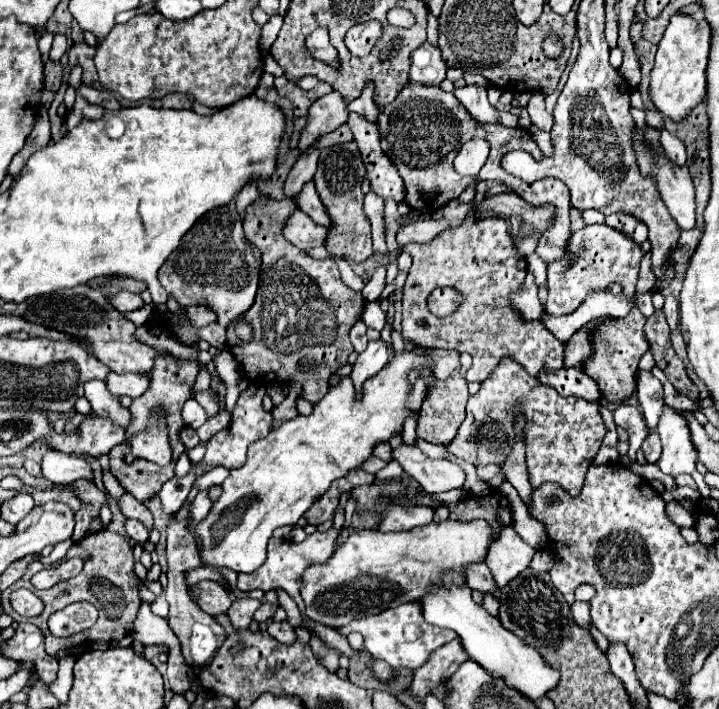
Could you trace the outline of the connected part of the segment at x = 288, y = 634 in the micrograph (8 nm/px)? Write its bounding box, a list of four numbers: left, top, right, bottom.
[268,622,296,644]

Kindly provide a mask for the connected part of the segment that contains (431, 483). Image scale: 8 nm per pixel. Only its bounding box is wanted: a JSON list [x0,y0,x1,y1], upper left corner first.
[392,442,464,494]

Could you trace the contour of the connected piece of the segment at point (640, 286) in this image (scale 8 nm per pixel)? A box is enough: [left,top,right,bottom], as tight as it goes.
[636,252,656,293]

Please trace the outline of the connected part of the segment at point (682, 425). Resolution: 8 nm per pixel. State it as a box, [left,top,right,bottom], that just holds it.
[656,404,696,476]

